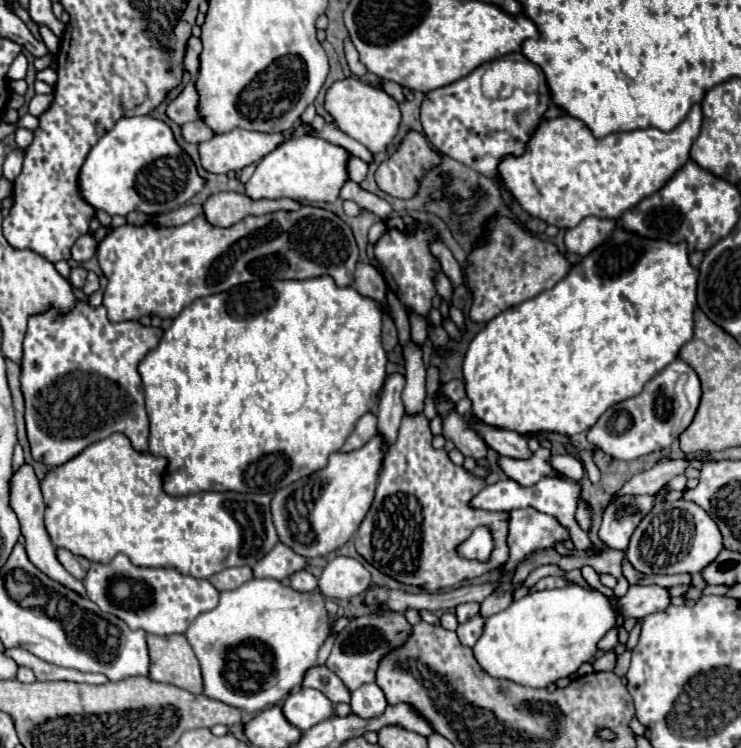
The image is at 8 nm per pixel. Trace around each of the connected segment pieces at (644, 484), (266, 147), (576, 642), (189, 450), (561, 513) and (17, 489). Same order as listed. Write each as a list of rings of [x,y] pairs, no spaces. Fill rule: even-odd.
[[[685,458],[667,460],[667,462],[663,462],[663,464],[657,464],[657,466],[653,466],[651,470],[641,472],[641,474],[637,474],[637,476],[633,476],[629,482],[625,482],[623,488],[619,488],[619,490],[611,496],[609,502],[613,502],[613,500],[619,498],[619,496],[627,496],[627,494],[631,494],[631,496],[637,496],[637,494],[655,494],[657,490],[663,488],[663,484],[665,484],[667,480],[671,480],[671,478],[677,476],[677,474],[683,474],[683,470],[685,470],[687,466],[699,468],[699,466],[703,466],[703,464],[697,462],[697,460],[687,462]]]
[[[235,128],[227,134],[217,134],[215,138],[199,144],[201,164],[205,170],[215,174],[227,174],[231,170],[239,172],[245,166],[259,162],[283,140],[285,136],[279,132],[267,134]]]
[[[563,586],[563,588],[553,588],[553,590],[541,590],[541,592],[533,592],[523,596],[521,600],[515,600],[509,608],[505,608],[503,612],[493,614],[491,618],[487,618],[485,622],[485,632],[479,638],[479,642],[473,646],[475,658],[477,662],[483,666],[483,670],[487,670],[491,676],[495,678],[507,678],[513,680],[521,686],[531,686],[531,688],[547,688],[549,684],[555,684],[559,678],[571,676],[573,672],[577,672],[577,668],[583,662],[591,662],[593,656],[597,654],[597,642],[611,630],[617,626],[617,612],[621,616],[627,618],[645,618],[651,612],[641,612],[643,606],[637,604],[647,604],[647,596],[649,596],[649,604],[651,606],[659,606],[665,604],[665,600],[669,598],[667,592],[659,586],[649,586],[649,590],[645,588],[645,600],[637,600],[637,586],[629,586],[625,596],[615,596],[615,602],[611,602],[611,598],[607,598],[603,592],[595,590],[595,588],[587,588],[587,586]]]
[[[319,276],[309,280],[251,282],[191,302],[165,330],[159,346],[151,350],[139,364],[139,374],[145,388],[145,406],[151,422],[149,452],[153,456],[163,456],[169,460],[165,472],[165,492],[171,496],[197,494],[205,490],[275,494],[283,486],[289,486],[291,482],[327,466],[329,454],[341,450],[355,422],[363,414],[367,414],[379,400],[379,392],[387,376],[387,353],[383,350],[381,340],[382,325],[382,312],[379,306],[375,306],[375,300],[361,296],[353,286],[339,288],[331,276]]]
[[[549,476],[549,478],[541,478],[537,484],[533,486],[521,486],[515,480],[505,480],[505,482],[497,482],[497,484],[489,484],[487,488],[483,488],[473,500],[471,506],[475,508],[483,508],[483,510],[517,510],[517,508],[535,508],[543,514],[553,516],[563,528],[569,530],[569,536],[575,544],[577,550],[587,550],[591,554],[597,554],[597,546],[589,540],[587,532],[583,532],[575,520],[575,510],[579,506],[579,498],[581,498],[581,482],[569,480],[569,478],[559,478],[559,476]]]
[[[27,464],[21,466],[21,468],[13,474],[13,478],[11,478],[11,508],[13,508],[13,512],[17,514],[17,518],[19,518],[19,522],[21,522],[21,534],[25,536],[25,550],[27,550],[29,560],[31,560],[43,574],[47,574],[51,580],[55,580],[57,584],[61,584],[61,586],[73,590],[73,592],[79,594],[79,596],[83,596],[83,594],[85,594],[83,582],[77,580],[77,578],[73,578],[73,576],[61,566],[61,562],[55,558],[55,548],[53,548],[53,544],[51,544],[51,540],[49,540],[49,534],[47,534],[47,530],[45,530],[45,524],[43,524],[43,498],[41,498],[41,490],[39,490],[39,480],[37,480],[33,468],[27,466]]]

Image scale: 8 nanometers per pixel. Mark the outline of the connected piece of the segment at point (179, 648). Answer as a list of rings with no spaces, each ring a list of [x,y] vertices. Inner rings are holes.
[[[147,634],[149,646],[149,678],[161,684],[173,684],[191,694],[203,692],[199,662],[185,638],[185,634],[155,636]]]

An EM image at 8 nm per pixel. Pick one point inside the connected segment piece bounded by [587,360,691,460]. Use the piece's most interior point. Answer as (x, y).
(635, 427)

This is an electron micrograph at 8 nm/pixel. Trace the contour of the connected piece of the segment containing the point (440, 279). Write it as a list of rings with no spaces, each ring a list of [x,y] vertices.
[[[439,272],[439,274],[437,274],[437,278],[435,278],[435,284],[437,284],[437,294],[439,294],[447,304],[451,304],[453,286],[451,286],[449,278],[447,278],[443,272]]]

